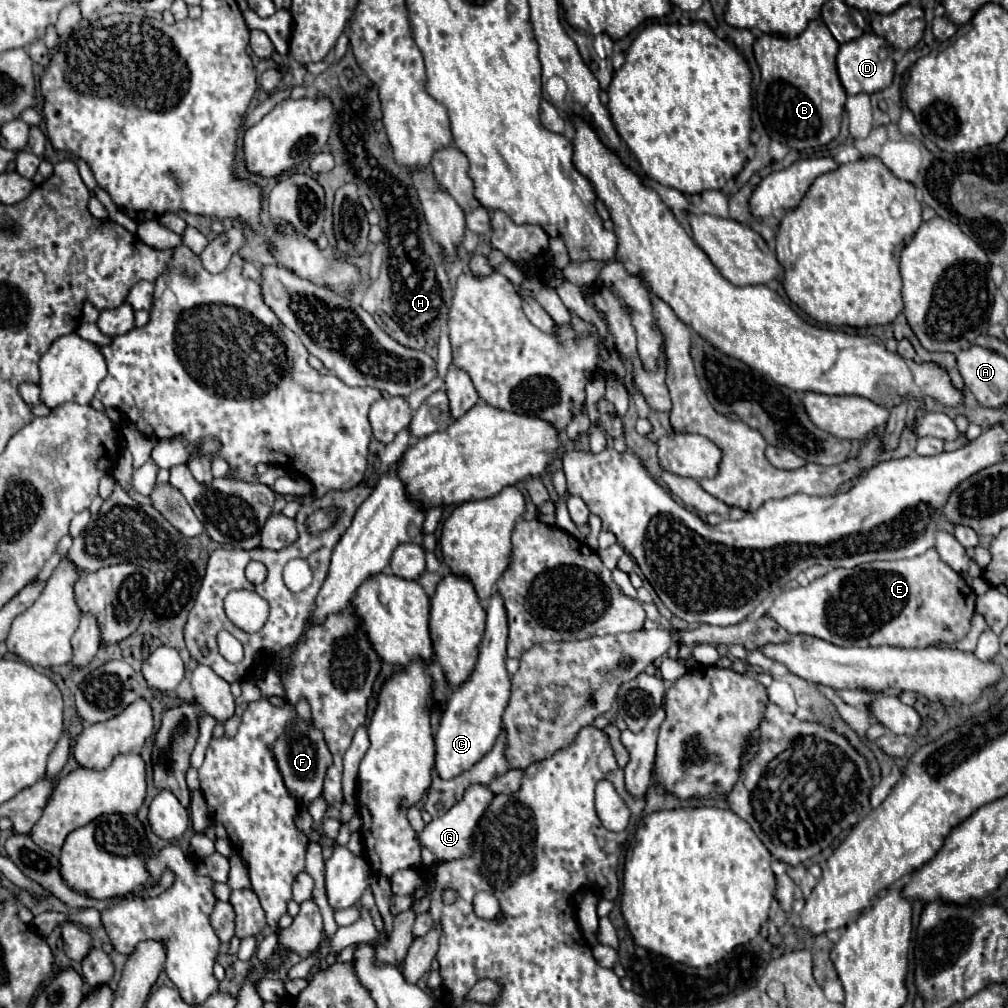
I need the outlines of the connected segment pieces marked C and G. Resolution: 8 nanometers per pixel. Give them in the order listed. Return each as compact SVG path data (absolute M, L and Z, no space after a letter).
M500 593L490 597L486 607L486 631L480 645L478 663L464 685L454 689L450 701L446 703L444 715L440 719L436 741L436 763L440 779L454 779L462 771L472 769L496 743L502 731L502 713L510 699L510 675L506 671L506 639L508 639L508 617Z
M472 787L472 791L468 791L468 795L464 795L464 799L460 803L456 803L448 813L444 813L438 819L432 819L432 823L426 825L426 829L422 833L418 833L420 843L430 849L440 861L454 861L454 859L464 859L470 855L470 847L472 847L472 837L474 831L478 827L478 821L482 819L484 811L488 809L488 805L492 803L494 795L488 787Z

